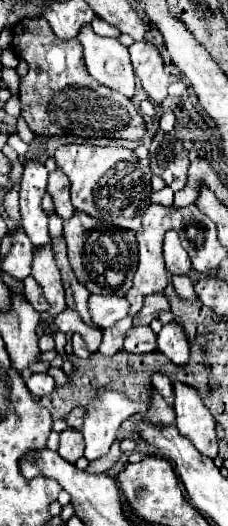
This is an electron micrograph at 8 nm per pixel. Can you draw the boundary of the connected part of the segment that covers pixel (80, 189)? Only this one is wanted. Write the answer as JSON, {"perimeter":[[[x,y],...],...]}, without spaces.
{"perimeter":[[[72,144],[60,146],[54,154],[56,166],[70,180],[72,206],[108,226],[126,228],[138,232],[142,228],[142,214],[148,210],[150,202],[150,166],[142,164],[130,148],[122,146],[88,146]]]}

